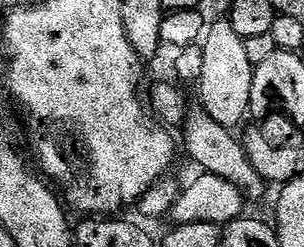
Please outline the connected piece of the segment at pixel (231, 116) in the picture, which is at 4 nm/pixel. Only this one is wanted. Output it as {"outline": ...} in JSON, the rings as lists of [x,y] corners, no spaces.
{"outline":[[[222,17],[211,25],[206,39],[203,38],[202,47],[204,63],[202,79],[198,83],[202,93],[201,105],[215,122],[227,125],[242,122],[250,111],[250,87],[254,71],[247,58],[244,38],[234,31],[227,18]]]}

